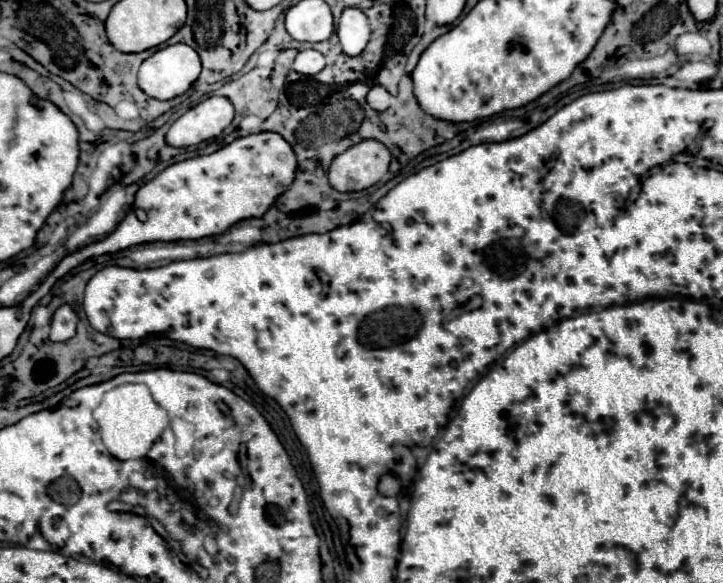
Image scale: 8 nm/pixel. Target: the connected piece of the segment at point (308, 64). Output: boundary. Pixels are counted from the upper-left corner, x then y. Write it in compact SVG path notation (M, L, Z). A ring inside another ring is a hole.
M305 49L295 57L293 69L301 75L317 75L325 67L325 57L315 49Z

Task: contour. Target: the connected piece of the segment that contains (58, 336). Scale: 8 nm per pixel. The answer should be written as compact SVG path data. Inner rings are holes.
M61 305L53 315L49 339L51 341L67 341L67 339L71 339L75 335L75 325L77 325L75 311L69 305Z

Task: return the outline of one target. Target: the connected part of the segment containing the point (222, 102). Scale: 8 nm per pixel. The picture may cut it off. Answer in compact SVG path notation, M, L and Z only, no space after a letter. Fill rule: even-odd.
M209 97L181 115L167 131L167 143L173 147L189 147L221 135L233 121L233 107L229 99Z

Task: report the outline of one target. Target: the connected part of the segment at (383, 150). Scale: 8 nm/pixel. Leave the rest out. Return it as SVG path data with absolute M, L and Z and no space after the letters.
M367 139L333 159L329 167L329 183L339 193L363 191L387 173L389 161L389 149L375 139Z

